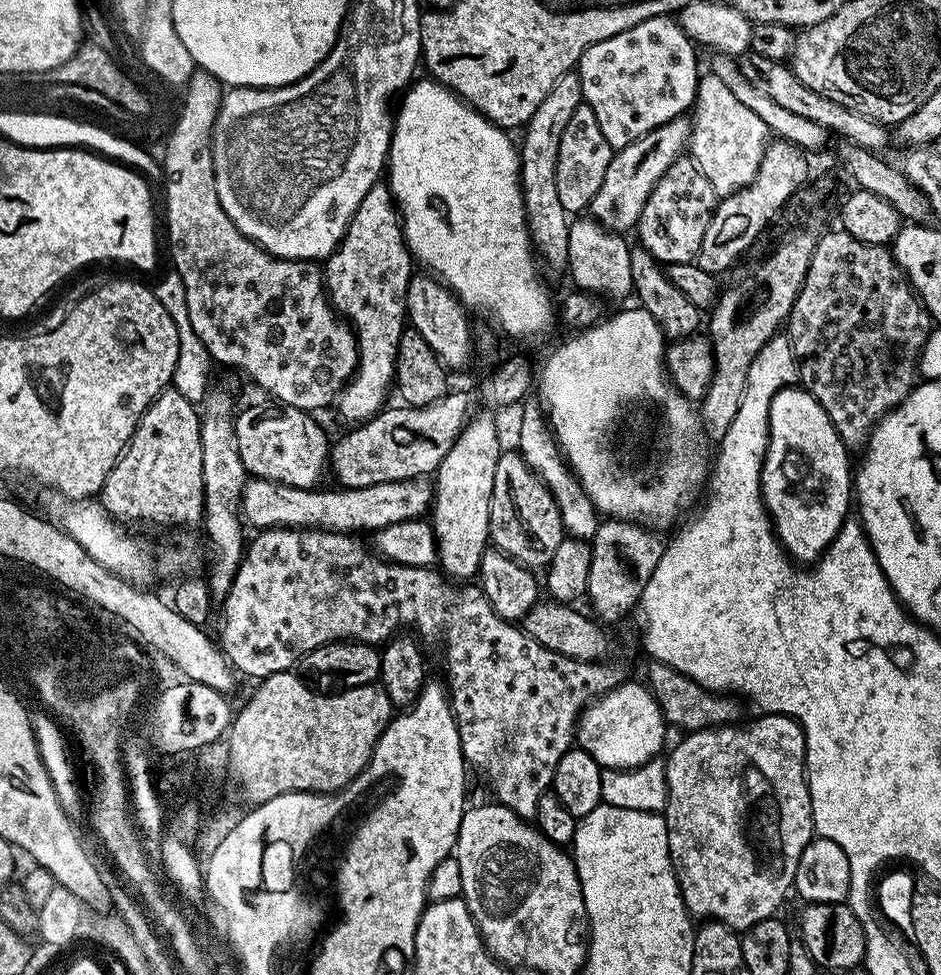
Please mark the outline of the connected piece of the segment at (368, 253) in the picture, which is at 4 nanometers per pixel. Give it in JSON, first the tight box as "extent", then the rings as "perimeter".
{"extent":[322,182,414,422],"perimeter":[[[377,182],[370,190],[366,190],[362,202],[358,202],[358,208],[354,210],[344,230],[344,236],[340,239],[339,248],[327,257],[322,268],[328,299],[337,313],[351,324],[352,331],[356,333],[356,348],[360,352],[356,373],[345,384],[344,391],[338,397],[341,414],[352,420],[348,422],[363,422],[375,416],[385,407],[384,399],[387,398],[388,392],[390,396],[396,375],[398,342],[406,327],[406,290],[414,275],[412,264],[414,265],[414,257],[404,241],[404,226],[396,201],[392,198],[392,190],[387,183]]]}

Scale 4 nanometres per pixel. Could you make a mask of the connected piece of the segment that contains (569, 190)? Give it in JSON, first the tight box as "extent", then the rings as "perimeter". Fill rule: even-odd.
{"extent":[558,103,614,214],"perimeter":[[[586,103],[580,104],[570,117],[558,146],[558,199],[569,214],[591,209],[594,194],[598,194],[598,186],[602,186],[602,178],[606,178],[606,166],[610,166],[613,155],[614,149],[606,142],[594,110]]]}

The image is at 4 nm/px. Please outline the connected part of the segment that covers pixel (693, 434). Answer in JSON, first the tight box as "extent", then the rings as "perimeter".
{"extent":[538,306,710,530],"perimeter":[[[639,306],[628,308],[625,312],[616,312],[609,320],[608,317],[601,319],[599,324],[593,324],[592,327],[577,331],[569,336],[572,337],[565,344],[558,345],[549,354],[544,369],[541,372],[539,369],[538,372],[538,388],[540,384],[538,400],[546,413],[553,437],[564,459],[567,460],[569,468],[572,469],[573,474],[586,490],[586,494],[597,513],[608,518],[631,520],[653,530],[665,530],[664,528],[670,527],[696,499],[698,499],[697,501],[701,499],[702,489],[710,479],[710,448],[708,452],[707,440],[709,437],[700,434],[700,432],[702,433],[700,420],[693,401],[673,385],[672,377],[668,375],[664,362],[666,337],[661,332],[658,322],[654,322],[654,318],[650,318],[650,314]]]}

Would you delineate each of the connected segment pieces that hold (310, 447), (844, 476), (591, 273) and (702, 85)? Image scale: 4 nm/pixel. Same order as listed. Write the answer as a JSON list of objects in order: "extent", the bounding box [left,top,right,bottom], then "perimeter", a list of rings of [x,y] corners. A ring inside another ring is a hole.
[{"extent":[235,404,330,489],"perimeter":[[[256,404],[235,417],[236,450],[245,473],[258,480],[269,480],[291,488],[315,489],[320,467],[330,456],[330,439],[311,412],[289,404]]]},{"extent":[760,387,854,562],"perimeter":[[[786,387],[772,399],[768,410],[768,449],[764,455],[764,465],[760,468],[760,493],[764,496],[764,505],[768,508],[768,516],[772,519],[772,530],[776,533],[777,540],[780,541],[780,547],[793,561],[814,562],[818,560],[828,545],[832,543],[833,537],[840,533],[840,528],[845,520],[849,519],[848,504],[850,508],[854,500],[854,482],[852,468],[848,466],[848,455],[850,455],[850,449],[847,444],[842,442],[830,414],[826,414],[826,410],[822,410],[820,403],[809,392],[804,391],[803,387]]]},{"extent":[567,218,632,300],"perimeter":[[[576,218],[568,225],[570,230],[570,250],[568,251],[567,275],[577,289],[595,292],[601,298],[613,296],[620,300],[632,292],[632,275],[630,274],[630,254],[632,248],[625,237],[618,232],[611,232],[591,218]]]},{"extent":[687,74,770,197],"perimeter":[[[705,74],[696,81],[696,102],[690,119],[692,132],[688,136],[687,151],[702,174],[710,180],[717,197],[733,196],[739,188],[745,188],[758,172],[770,143],[770,133],[762,118],[758,118],[750,106],[742,106],[742,102],[730,94],[730,86],[726,86],[722,78]],[[720,131],[736,133],[733,136],[712,136]],[[703,132],[708,136],[700,136]]]}]

